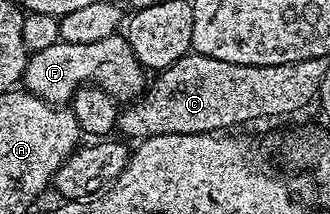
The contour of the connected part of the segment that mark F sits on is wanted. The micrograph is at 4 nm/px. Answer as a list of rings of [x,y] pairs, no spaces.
[[[123,35],[107,36],[99,42],[88,42],[86,46],[65,44],[49,46],[47,50],[31,53],[24,68],[23,87],[32,95],[42,98],[47,104],[64,106],[71,101],[78,89],[95,86],[106,90],[117,102],[131,102],[146,87],[146,70],[140,64]]]

